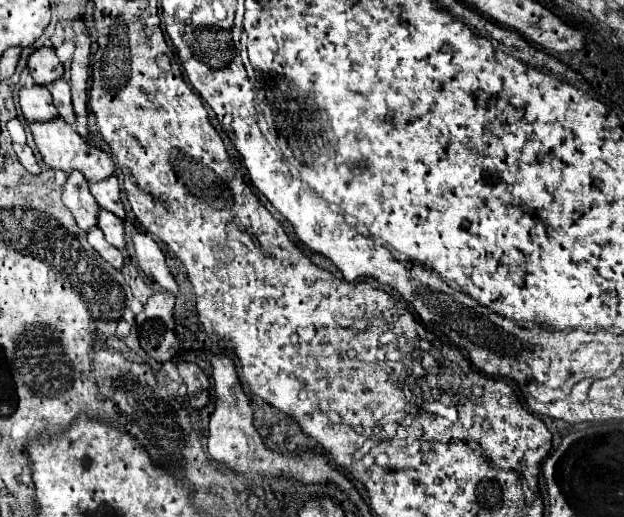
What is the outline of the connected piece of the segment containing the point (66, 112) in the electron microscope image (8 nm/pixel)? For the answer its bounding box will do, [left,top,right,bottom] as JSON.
[46,78,74,124]

